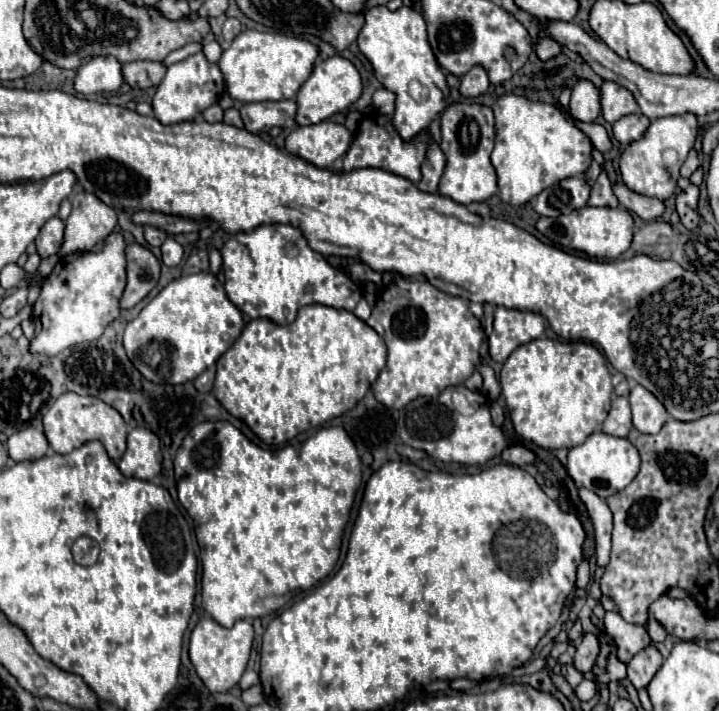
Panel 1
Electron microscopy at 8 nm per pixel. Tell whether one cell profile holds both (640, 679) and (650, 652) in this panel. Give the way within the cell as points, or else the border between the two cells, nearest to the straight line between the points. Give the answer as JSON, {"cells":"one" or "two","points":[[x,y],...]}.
{"cells":"one","points":[[646,678],[654,664]]}

